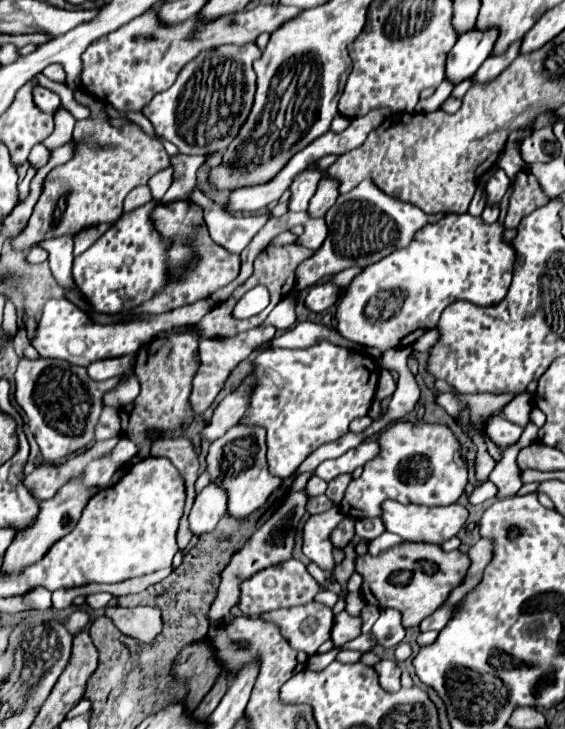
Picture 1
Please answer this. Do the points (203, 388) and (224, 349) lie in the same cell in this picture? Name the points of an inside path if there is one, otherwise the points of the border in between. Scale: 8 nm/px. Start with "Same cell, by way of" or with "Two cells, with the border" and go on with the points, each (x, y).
Same cell, by way of (219, 372)

